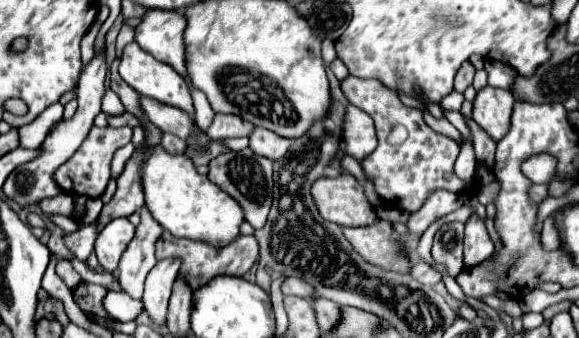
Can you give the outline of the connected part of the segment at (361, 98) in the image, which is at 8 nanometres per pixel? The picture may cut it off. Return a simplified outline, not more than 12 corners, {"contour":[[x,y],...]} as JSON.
{"contour":[[373,79],[341,89],[375,121],[361,161],[379,197],[417,211],[433,189],[463,191],[459,145]]}

